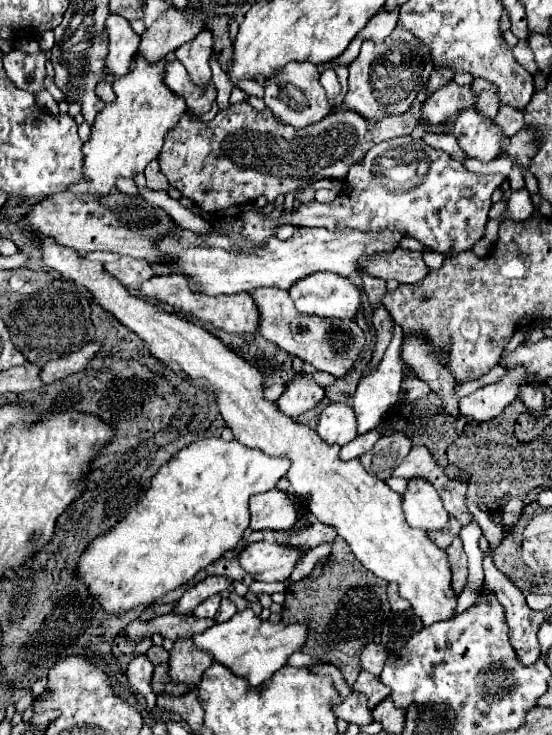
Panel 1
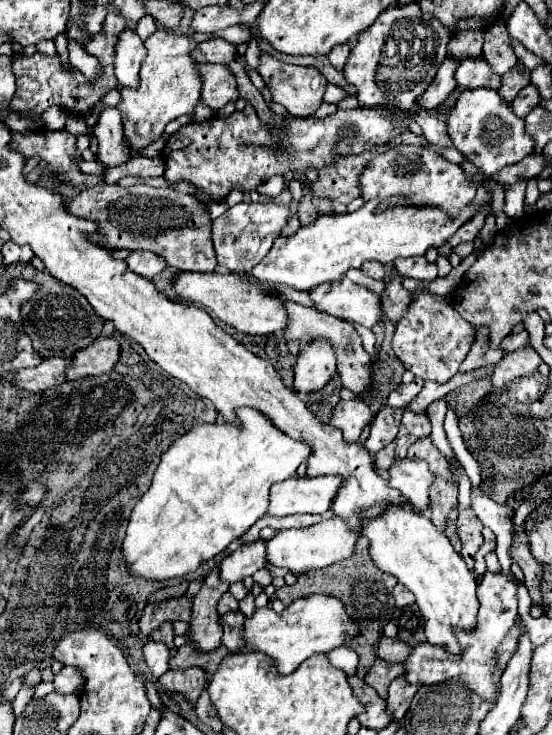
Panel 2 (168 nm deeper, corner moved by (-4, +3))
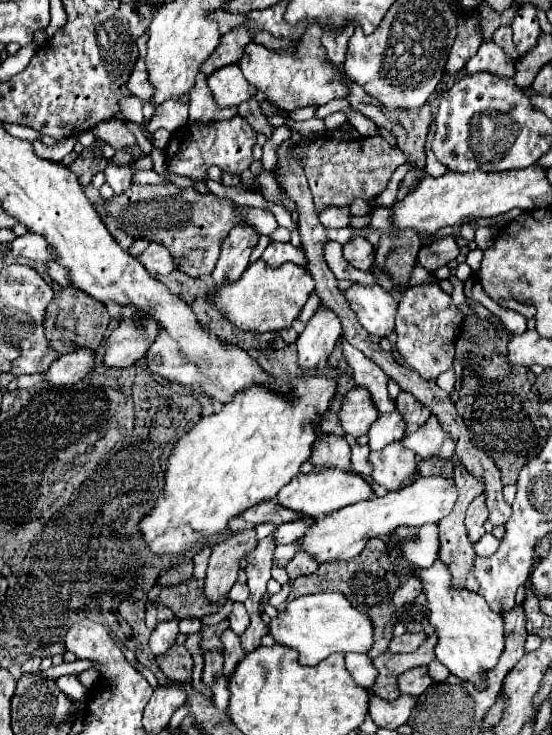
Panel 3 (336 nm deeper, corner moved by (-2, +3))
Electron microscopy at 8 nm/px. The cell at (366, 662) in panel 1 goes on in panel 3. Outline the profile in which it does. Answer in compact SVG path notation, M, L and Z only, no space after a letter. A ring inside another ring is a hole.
M404 633L402 637L394 637L390 641L388 651L390 653L412 653L420 647L420 643L426 639L424 633Z

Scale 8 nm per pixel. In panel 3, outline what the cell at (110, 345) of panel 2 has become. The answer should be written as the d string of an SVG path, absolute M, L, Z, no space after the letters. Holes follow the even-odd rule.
M124 319L106 339L104 351L104 365L106 367L130 367L138 363L144 355L154 337L158 335L158 325L154 319L144 319L146 329L140 331L134 325L134 319Z

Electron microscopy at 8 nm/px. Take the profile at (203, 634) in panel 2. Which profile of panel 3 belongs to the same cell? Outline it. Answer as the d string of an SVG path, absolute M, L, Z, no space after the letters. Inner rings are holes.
M254 529L238 535L228 535L220 543L212 547L212 555L208 561L208 571L204 579L204 597L212 603L222 601L230 587L236 583L238 561L250 555L256 549L256 533Z

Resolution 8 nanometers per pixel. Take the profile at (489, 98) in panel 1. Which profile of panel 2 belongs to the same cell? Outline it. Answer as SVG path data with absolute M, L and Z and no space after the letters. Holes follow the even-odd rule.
M522 63L514 65L506 75L502 75L502 87L498 93L502 93L506 101L512 101L512 97L516 97L516 93L524 89L524 85L528 83L530 83L530 71L526 71Z

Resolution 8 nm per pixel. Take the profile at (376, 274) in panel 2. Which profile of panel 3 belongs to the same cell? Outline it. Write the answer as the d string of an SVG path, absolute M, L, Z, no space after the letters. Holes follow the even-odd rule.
M356 237L354 241L344 245L344 257L352 267L360 271L370 271L374 263L374 247L366 239Z

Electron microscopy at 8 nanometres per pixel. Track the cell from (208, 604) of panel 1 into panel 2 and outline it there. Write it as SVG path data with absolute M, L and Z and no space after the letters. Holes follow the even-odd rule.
M224 593L224 597L218 603L218 613L224 615L224 613L230 613L230 611L238 611L238 601L230 593Z

